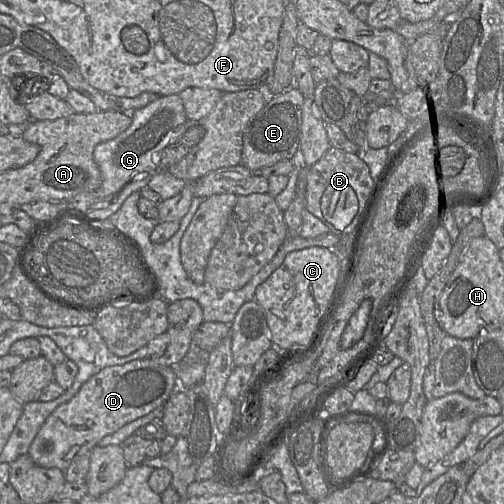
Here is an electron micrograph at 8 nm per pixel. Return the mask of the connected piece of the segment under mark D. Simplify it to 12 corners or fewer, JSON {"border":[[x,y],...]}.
{"border":[[150,358],[106,367],[27,454],[65,471],[178,388]]}

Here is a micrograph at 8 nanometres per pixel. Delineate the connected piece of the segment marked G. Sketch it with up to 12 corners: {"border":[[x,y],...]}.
{"border":[[179,94],[132,112],[93,152],[98,203],[147,186],[189,126]]}

